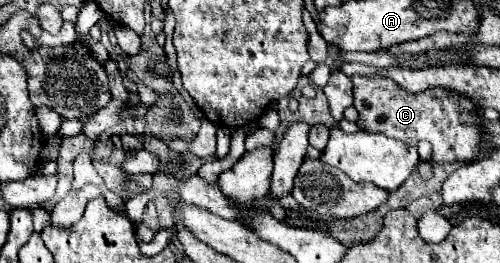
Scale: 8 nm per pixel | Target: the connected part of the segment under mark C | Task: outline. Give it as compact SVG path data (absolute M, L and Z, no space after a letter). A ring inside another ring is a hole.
M352 76L352 84L354 106L360 112L358 124L362 130L386 134L406 144L418 144L420 140L428 140L432 144L432 160L436 164L476 160L482 146L482 128L480 118L476 116L476 106L472 106L468 98L448 96L448 92L440 92L440 88L410 94L404 92L398 84L392 84L392 80L380 78L372 80Z

